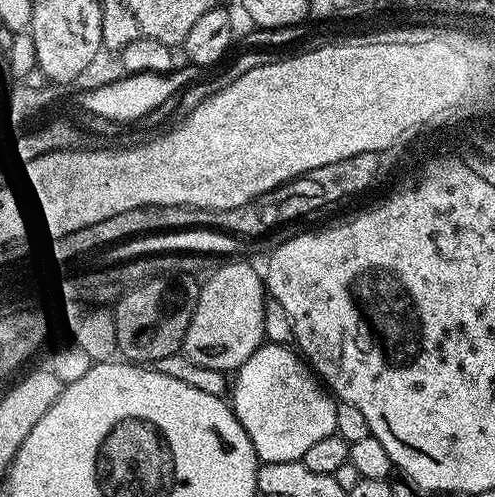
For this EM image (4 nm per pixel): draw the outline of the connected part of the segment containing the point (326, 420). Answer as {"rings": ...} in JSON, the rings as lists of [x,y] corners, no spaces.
{"rings":[[[266,342],[256,352],[252,352],[252,356],[248,356],[248,360],[244,360],[244,364],[238,367],[232,378],[232,394],[234,390],[234,398],[232,397],[232,405],[234,414],[240,420],[240,424],[244,428],[244,432],[248,432],[248,440],[252,440],[252,448],[256,448],[259,463],[263,462],[296,462],[303,456],[304,452],[308,452],[308,448],[313,448],[320,440],[324,440],[324,436],[335,433],[336,431],[336,402],[333,397],[324,389],[323,383],[319,381],[309,365],[293,349],[290,351],[289,345],[281,342]]]}

